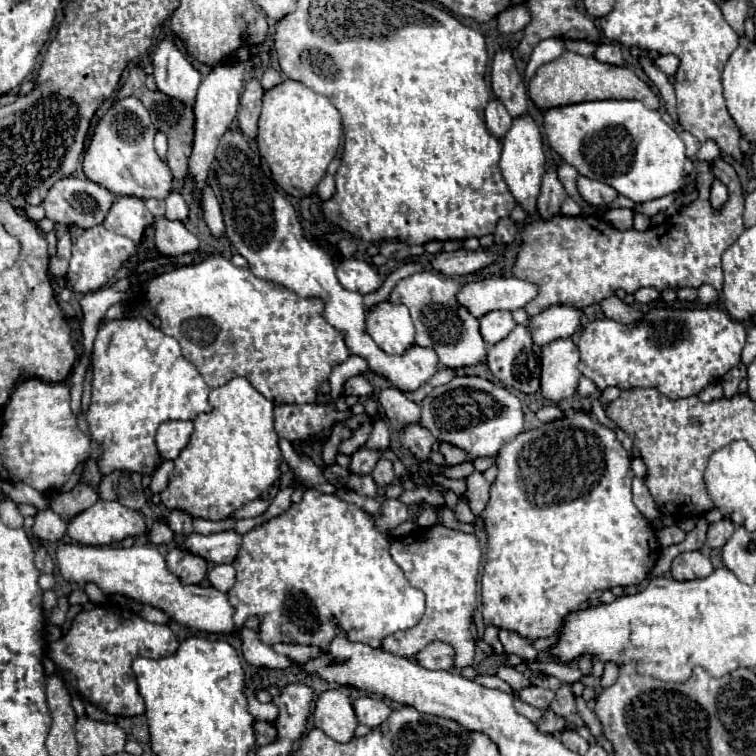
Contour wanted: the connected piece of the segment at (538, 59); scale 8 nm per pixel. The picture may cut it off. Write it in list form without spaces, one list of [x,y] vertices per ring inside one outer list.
[[[548,38],[548,40],[542,40],[538,44],[538,50],[534,50],[532,58],[530,58],[530,64],[526,68],[526,76],[532,78],[536,68],[544,62],[550,62],[550,60],[556,60],[560,54],[564,52],[564,42],[562,40],[556,40],[556,38]]]

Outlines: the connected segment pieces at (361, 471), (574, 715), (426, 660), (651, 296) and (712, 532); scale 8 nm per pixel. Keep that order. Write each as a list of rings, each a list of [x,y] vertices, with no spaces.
[[[360,448],[352,454],[352,464],[350,464],[350,472],[352,474],[358,474],[358,476],[364,476],[364,474],[370,474],[372,468],[376,466],[380,458],[380,452],[378,450],[368,450],[368,448]]]
[[[563,684],[556,691],[555,701],[552,701],[550,708],[557,716],[563,717],[577,727],[586,726],[585,722],[579,717],[571,685]]]
[[[434,640],[432,644],[424,646],[416,656],[414,660],[424,666],[424,668],[430,668],[430,670],[452,670],[454,668],[454,648],[450,644],[444,644],[440,640]]]
[[[640,288],[640,290],[634,292],[634,298],[636,298],[638,304],[648,304],[648,302],[656,300],[658,296],[660,296],[660,294],[658,294],[654,288]]]
[[[724,518],[724,520],[716,522],[716,524],[710,524],[706,546],[710,546],[710,548],[722,548],[728,542],[728,538],[734,534],[734,530],[736,530],[736,526],[728,518]]]

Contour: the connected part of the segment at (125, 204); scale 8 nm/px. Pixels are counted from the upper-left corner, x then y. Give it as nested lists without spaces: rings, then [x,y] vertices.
[[[132,196],[116,198],[104,220],[104,228],[122,234],[136,244],[142,240],[144,230],[152,224],[154,224],[154,216],[148,212],[148,208],[140,198],[132,198]]]

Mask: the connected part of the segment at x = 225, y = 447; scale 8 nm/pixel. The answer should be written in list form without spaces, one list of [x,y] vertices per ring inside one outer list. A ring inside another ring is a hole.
[[[236,376],[220,388],[210,390],[212,412],[194,420],[188,446],[174,460],[176,478],[162,490],[162,504],[178,508],[194,518],[226,520],[246,502],[260,498],[280,476],[282,452],[274,432],[274,404],[252,384]]]

